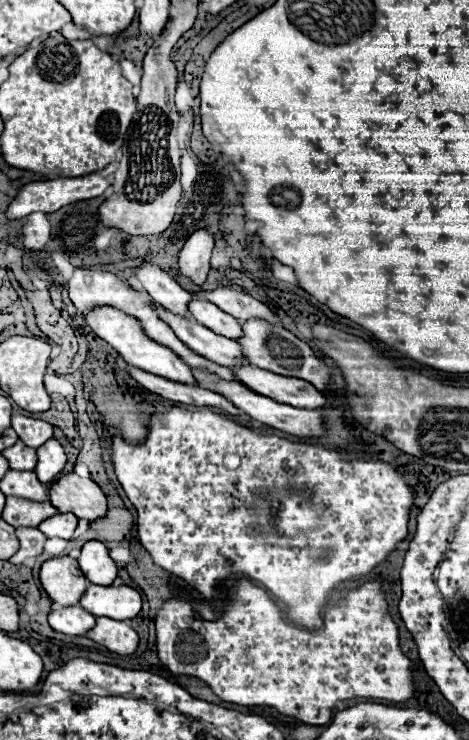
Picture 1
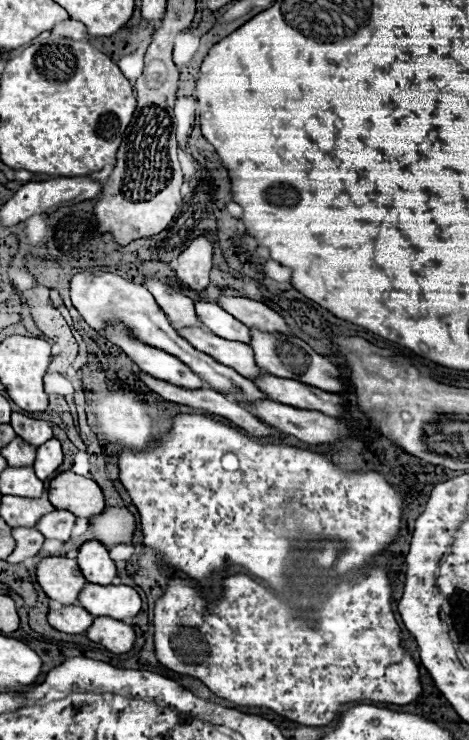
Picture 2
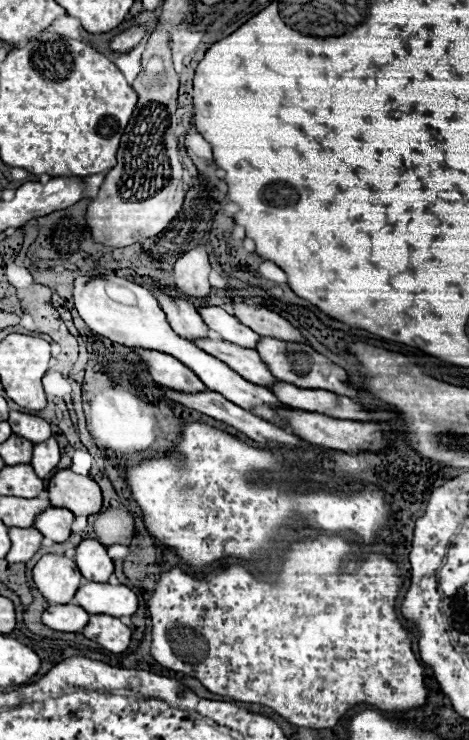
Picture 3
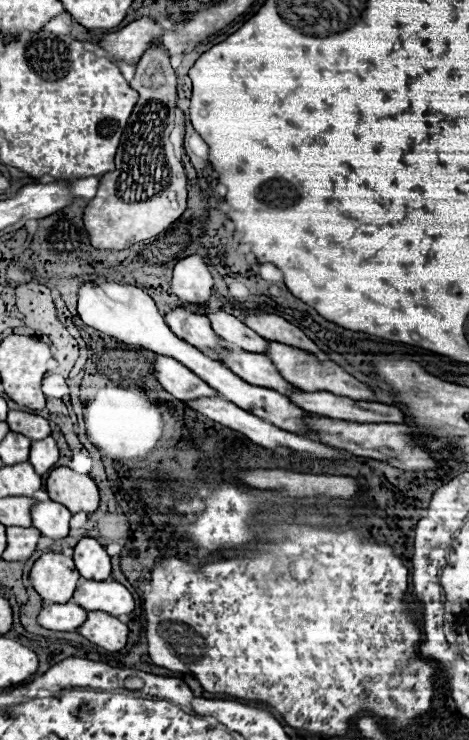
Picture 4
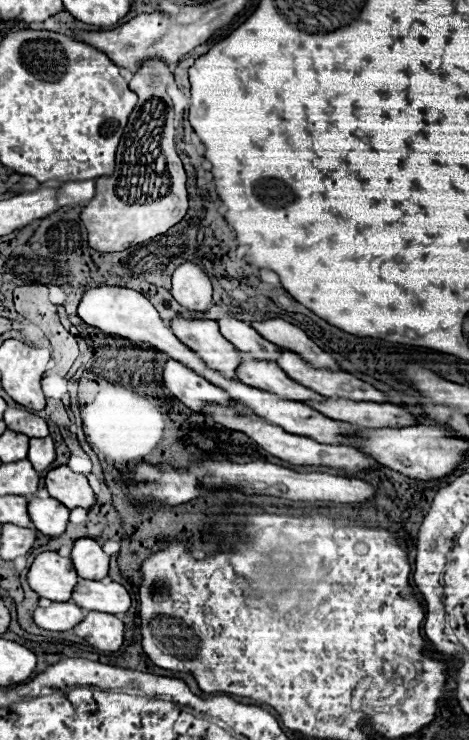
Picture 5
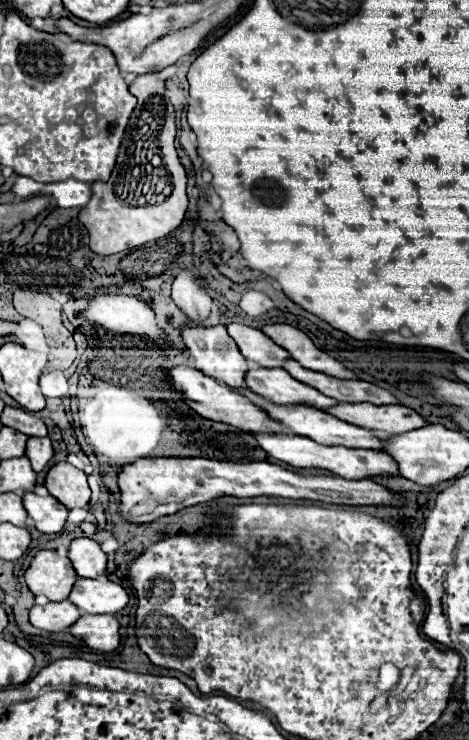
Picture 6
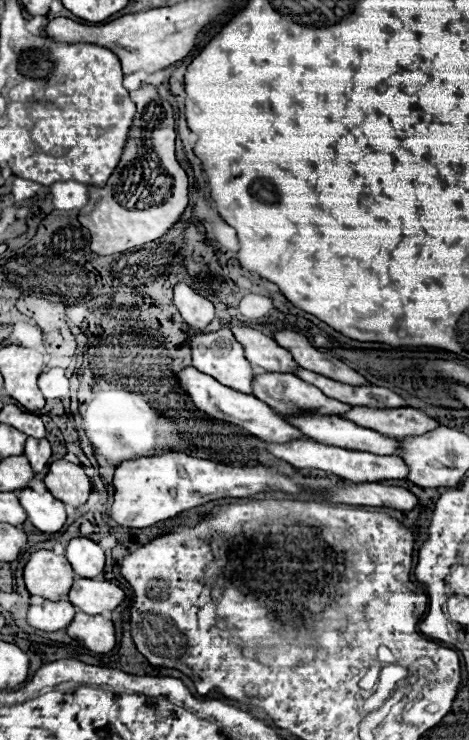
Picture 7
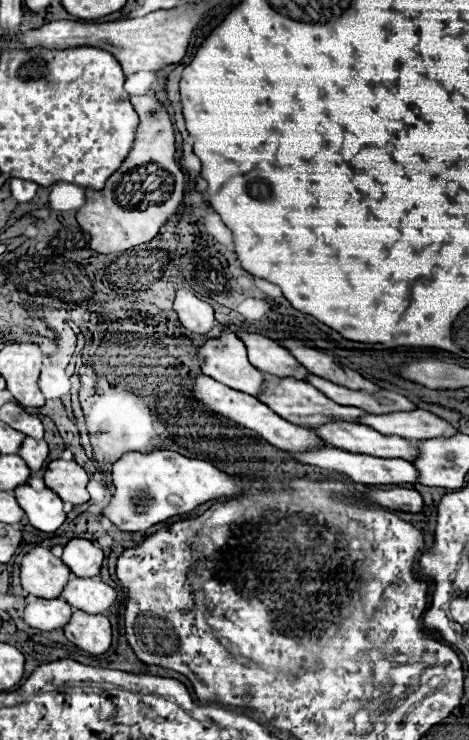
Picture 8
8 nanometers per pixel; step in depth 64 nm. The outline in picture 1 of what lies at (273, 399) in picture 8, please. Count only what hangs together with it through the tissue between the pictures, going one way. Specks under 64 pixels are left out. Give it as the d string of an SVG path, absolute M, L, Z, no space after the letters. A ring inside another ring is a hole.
M154 306L154 310L160 316L160 320L164 320L176 332L176 336L188 348L192 348L192 352L196 352L220 366L232 366L232 364L246 362L246 356L240 352L238 342L234 342L226 336L220 336L220 334L208 330L206 326L192 322L190 318L176 316L162 306Z

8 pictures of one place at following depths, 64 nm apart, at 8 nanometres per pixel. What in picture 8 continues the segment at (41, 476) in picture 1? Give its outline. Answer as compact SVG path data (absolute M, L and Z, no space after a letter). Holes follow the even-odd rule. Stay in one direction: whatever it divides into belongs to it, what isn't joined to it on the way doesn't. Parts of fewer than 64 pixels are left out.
M26 438L24 444L20 446L18 454L26 460L26 464L32 472L38 472L42 468L42 464L46 462L46 458L48 458L48 444L44 440Z

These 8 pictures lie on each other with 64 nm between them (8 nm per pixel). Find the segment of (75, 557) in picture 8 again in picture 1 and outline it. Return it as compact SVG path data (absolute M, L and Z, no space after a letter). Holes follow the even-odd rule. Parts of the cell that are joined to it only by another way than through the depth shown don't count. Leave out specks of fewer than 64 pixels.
M90 540L84 544L78 562L80 562L84 576L92 584L110 586L114 582L114 578L118 576L118 568L116 568L114 560L108 556L108 548L98 540Z

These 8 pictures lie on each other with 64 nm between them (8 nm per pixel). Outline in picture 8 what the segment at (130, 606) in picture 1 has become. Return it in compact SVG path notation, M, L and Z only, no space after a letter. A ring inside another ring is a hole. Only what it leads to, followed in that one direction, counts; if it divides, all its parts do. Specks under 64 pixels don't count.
M72 576L68 586L62 592L62 598L78 610L84 610L88 614L102 614L112 608L112 604L118 598L116 588L96 578L78 578Z

